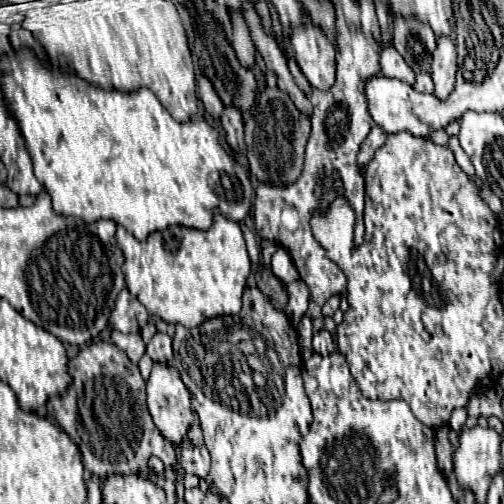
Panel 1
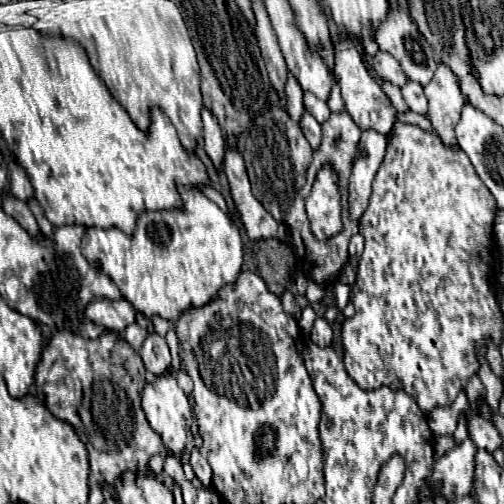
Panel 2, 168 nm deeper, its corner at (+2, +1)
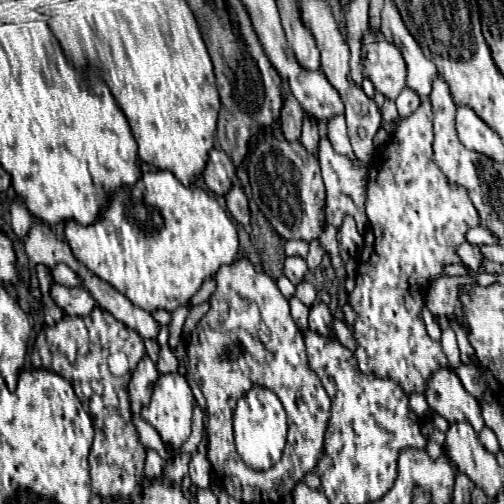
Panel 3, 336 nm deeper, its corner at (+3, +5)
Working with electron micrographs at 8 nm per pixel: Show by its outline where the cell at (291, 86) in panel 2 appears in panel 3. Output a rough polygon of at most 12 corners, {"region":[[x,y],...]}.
{"region":[[304,117],[300,143],[318,157],[316,119]]}

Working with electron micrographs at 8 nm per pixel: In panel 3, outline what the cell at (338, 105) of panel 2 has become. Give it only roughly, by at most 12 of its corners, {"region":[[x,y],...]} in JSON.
{"region":[[344,117],[328,123],[328,139],[338,155],[356,159]]}

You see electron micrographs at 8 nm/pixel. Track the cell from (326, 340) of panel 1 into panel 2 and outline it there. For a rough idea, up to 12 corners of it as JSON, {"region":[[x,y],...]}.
{"region":[[317,319],[311,341],[319,347],[331,345],[331,325]]}

